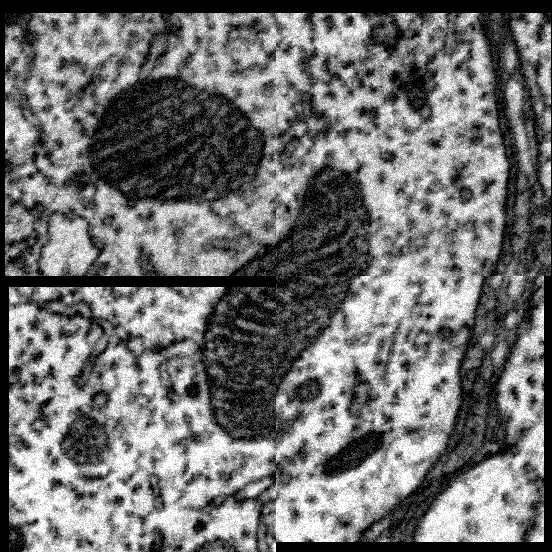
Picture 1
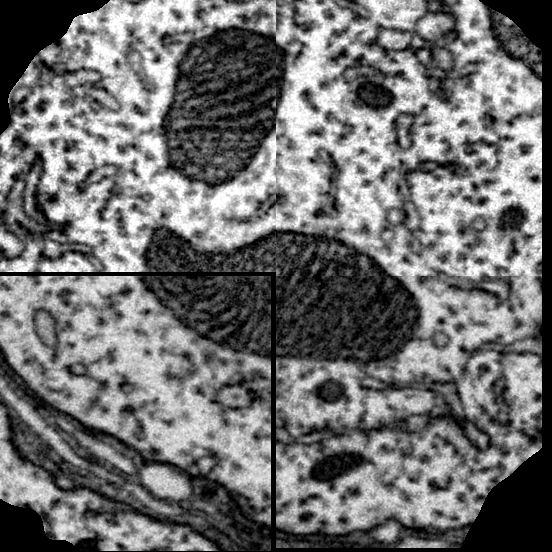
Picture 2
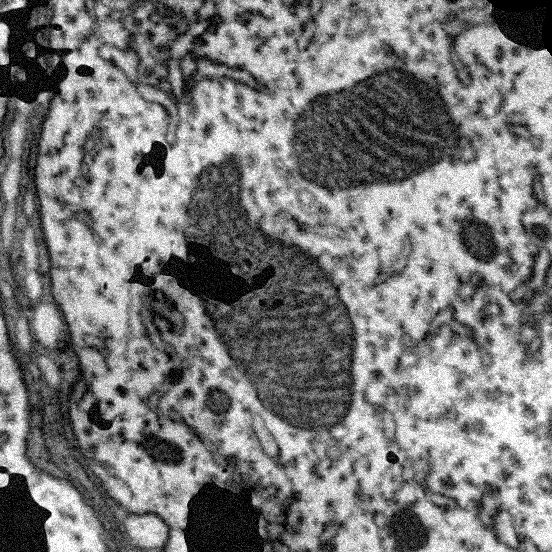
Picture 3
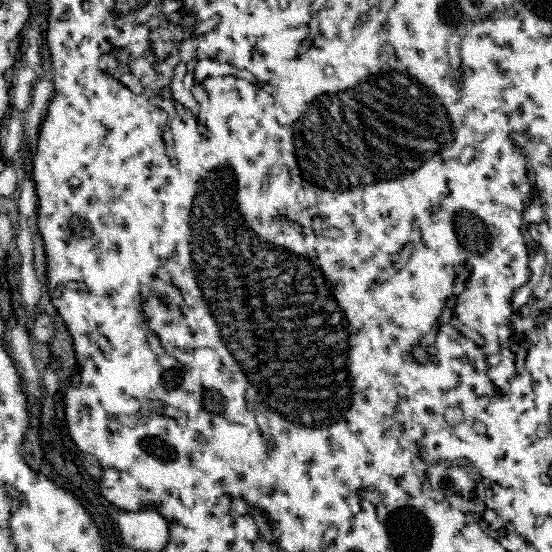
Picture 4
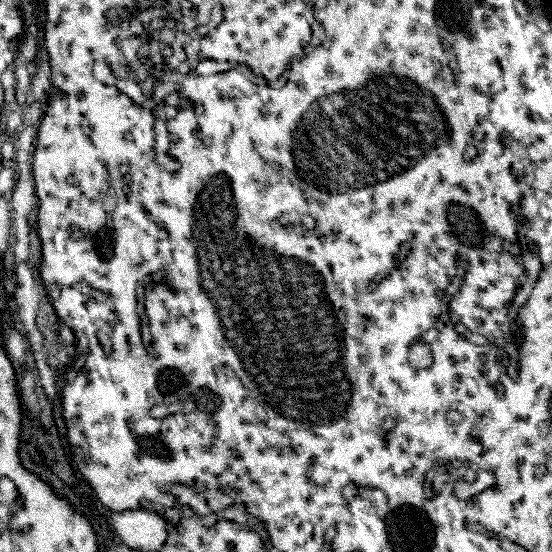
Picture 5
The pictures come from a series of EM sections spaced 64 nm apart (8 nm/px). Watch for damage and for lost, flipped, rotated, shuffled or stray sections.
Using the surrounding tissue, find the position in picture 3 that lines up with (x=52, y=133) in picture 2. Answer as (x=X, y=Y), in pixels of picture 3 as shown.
(x=243, y=15)

